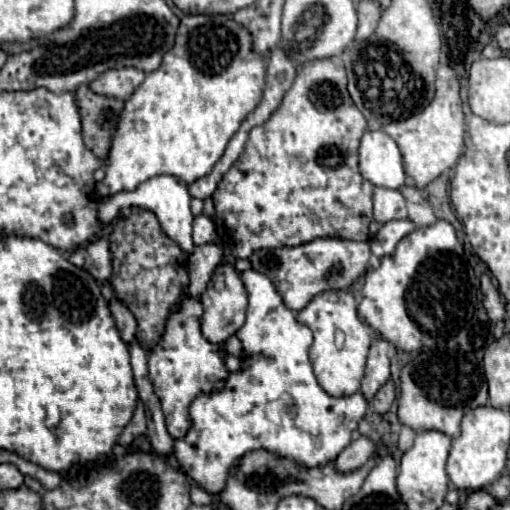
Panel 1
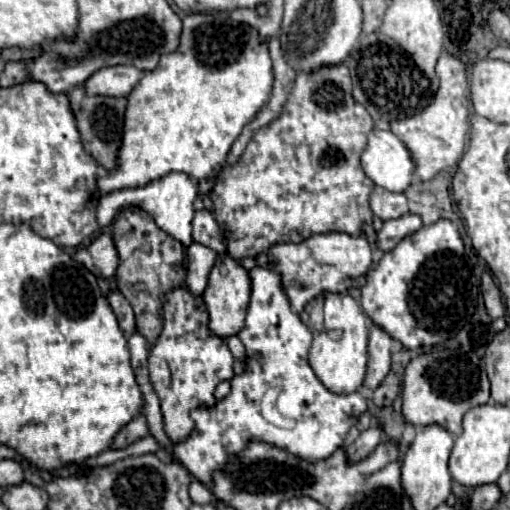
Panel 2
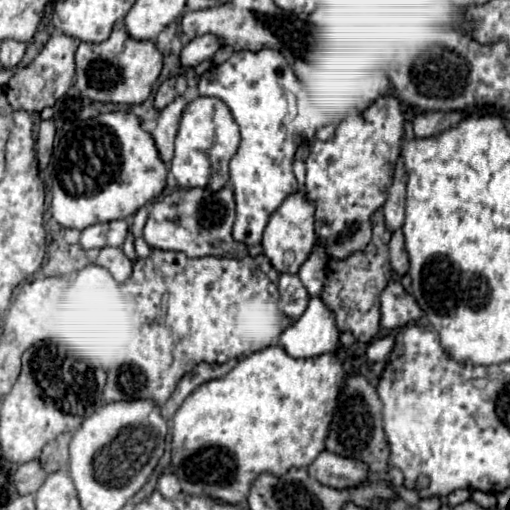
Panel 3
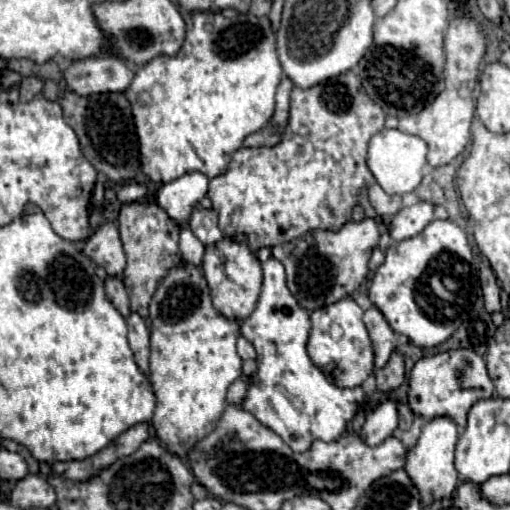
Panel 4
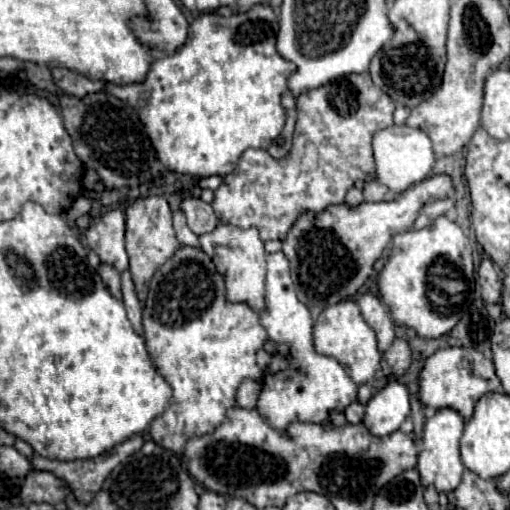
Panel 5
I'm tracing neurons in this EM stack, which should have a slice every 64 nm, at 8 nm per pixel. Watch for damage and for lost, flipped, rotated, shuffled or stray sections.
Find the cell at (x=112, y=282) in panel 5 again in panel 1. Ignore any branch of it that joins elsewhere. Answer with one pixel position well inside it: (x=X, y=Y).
(x=126, y=324)

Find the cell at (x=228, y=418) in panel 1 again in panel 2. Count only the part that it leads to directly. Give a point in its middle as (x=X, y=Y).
(x=278, y=343)

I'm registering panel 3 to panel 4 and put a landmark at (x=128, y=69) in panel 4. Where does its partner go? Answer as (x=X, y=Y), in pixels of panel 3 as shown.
(x=314, y=472)

